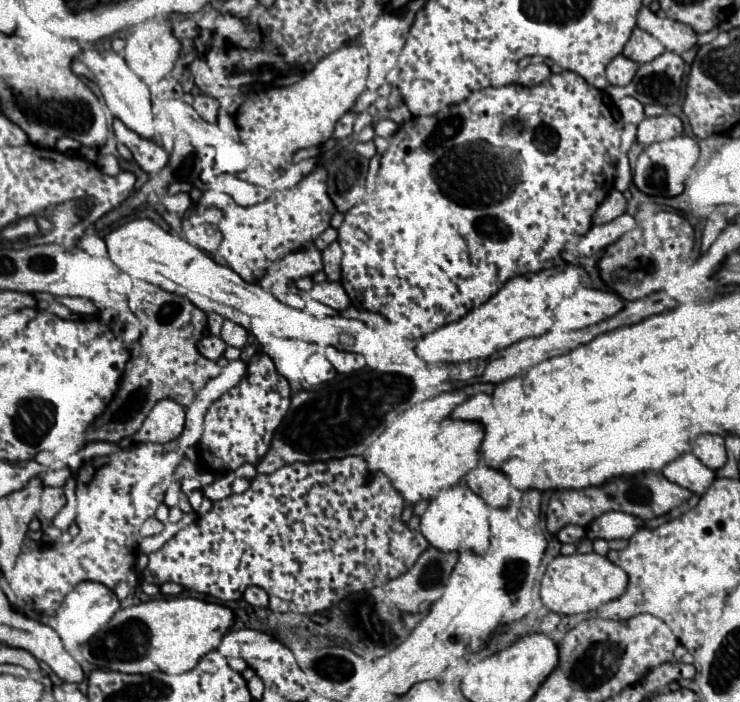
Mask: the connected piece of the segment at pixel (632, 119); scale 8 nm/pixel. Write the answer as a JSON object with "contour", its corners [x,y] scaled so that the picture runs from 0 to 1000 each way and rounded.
{"contour":[[[843,140],[843,154],[841,162],[843,162],[843,174],[851,174],[851,177],[862,177],[868,168],[870,168],[870,151],[865,145],[859,145],[857,140]]]}

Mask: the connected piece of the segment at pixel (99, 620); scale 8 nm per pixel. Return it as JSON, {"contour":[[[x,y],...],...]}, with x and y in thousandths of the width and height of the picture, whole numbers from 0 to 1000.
{"contour":[[[108,829],[103,832],[103,838],[97,843],[92,843],[92,849],[86,852],[86,860],[81,863],[78,875],[68,883],[68,892],[78,900],[78,906],[86,915],[86,923],[100,932],[108,926],[111,917],[116,917],[151,877],[154,872],[162,866],[162,855],[154,846],[154,840],[141,838],[141,832],[130,832],[130,829]]]}

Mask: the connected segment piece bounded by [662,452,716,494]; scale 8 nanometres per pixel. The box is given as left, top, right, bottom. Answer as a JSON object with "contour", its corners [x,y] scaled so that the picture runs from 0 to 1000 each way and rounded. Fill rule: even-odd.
{"contour":[[[935,644],[900,661],[895,675],[911,689],[919,689],[938,704],[951,704],[962,684],[968,681],[968,675],[959,667],[954,667]]]}

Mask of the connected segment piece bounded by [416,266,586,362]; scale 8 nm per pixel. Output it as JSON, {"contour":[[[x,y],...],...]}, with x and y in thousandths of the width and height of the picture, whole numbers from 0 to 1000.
{"contour":[[[784,379],[741,382],[697,393],[686,399],[686,405],[681,405],[681,410],[649,439],[641,439],[619,459],[603,462],[589,473],[573,479],[562,501],[576,516],[632,516],[643,510],[659,510],[705,481],[730,479],[749,464],[751,453],[746,450],[746,444],[751,433],[757,433],[757,427],[762,427],[765,422],[773,422],[786,399],[792,399],[792,390]]]}

